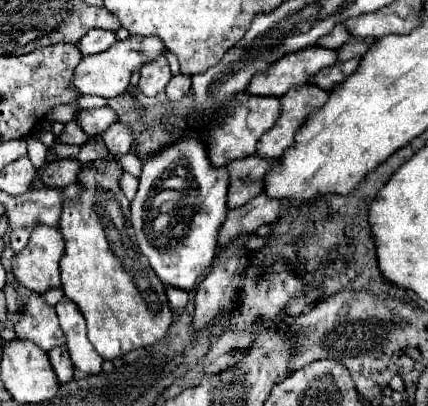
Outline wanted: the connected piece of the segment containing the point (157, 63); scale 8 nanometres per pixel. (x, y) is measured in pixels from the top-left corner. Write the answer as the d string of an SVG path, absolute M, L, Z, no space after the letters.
M165 57L153 59L153 63L145 63L145 69L141 69L139 91L143 91L149 97L155 97L165 89L169 79L171 79L171 71L167 59Z

